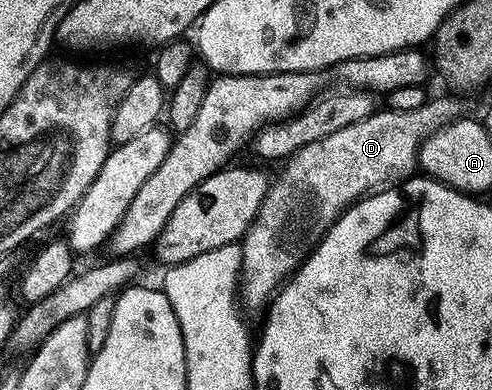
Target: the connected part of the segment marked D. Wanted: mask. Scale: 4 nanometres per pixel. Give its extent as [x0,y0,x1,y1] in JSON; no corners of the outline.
[239,94,460,308]

